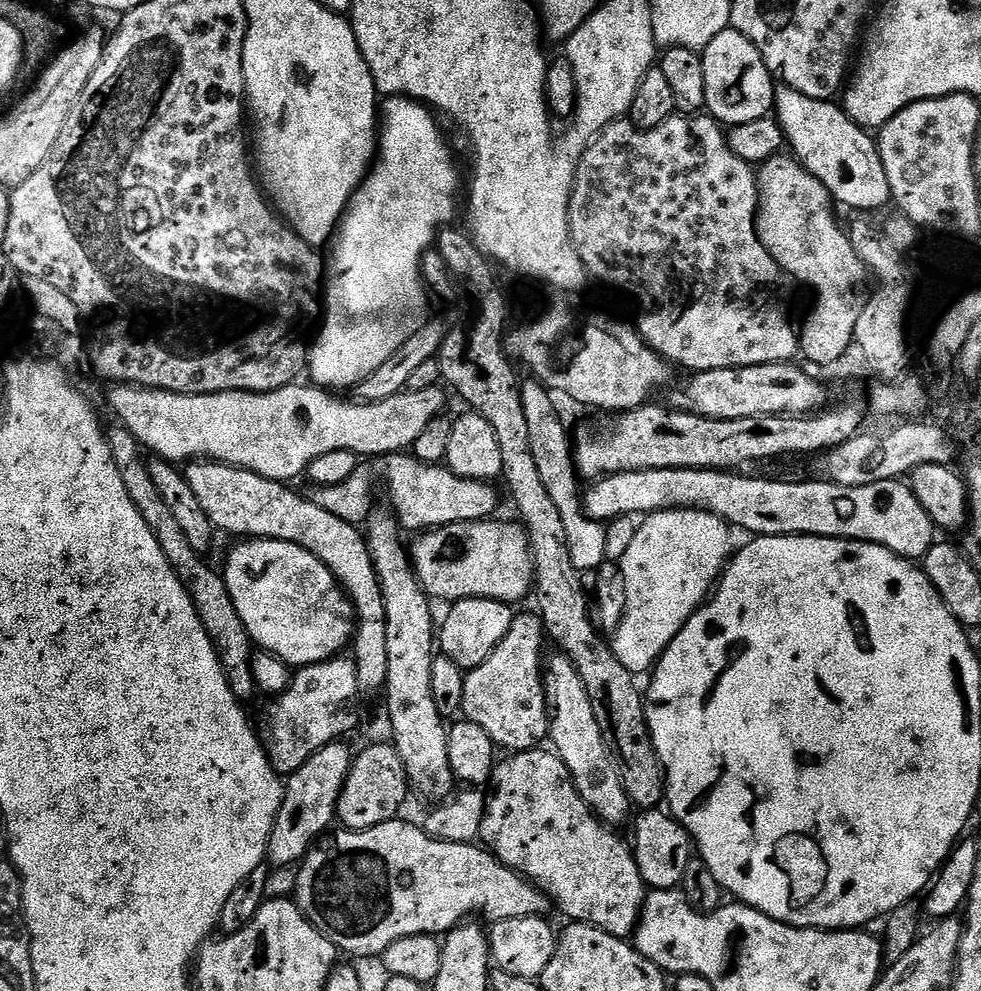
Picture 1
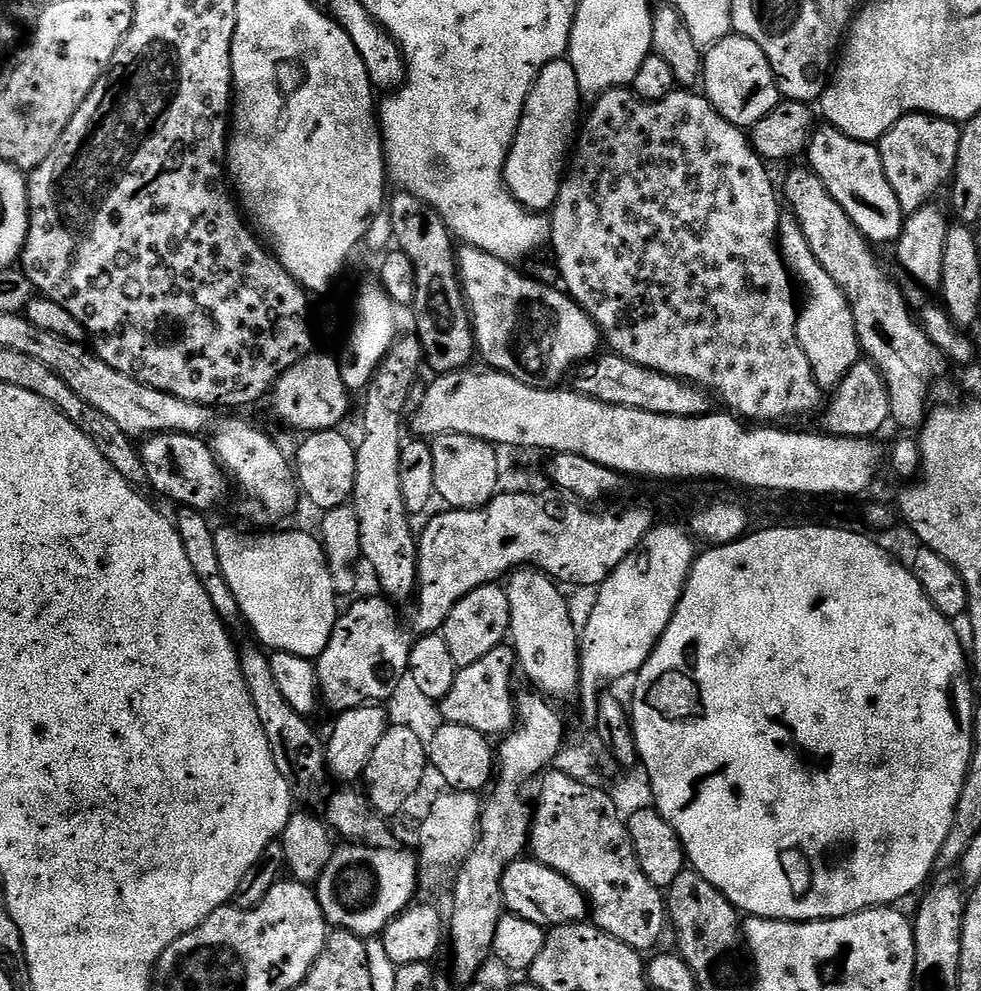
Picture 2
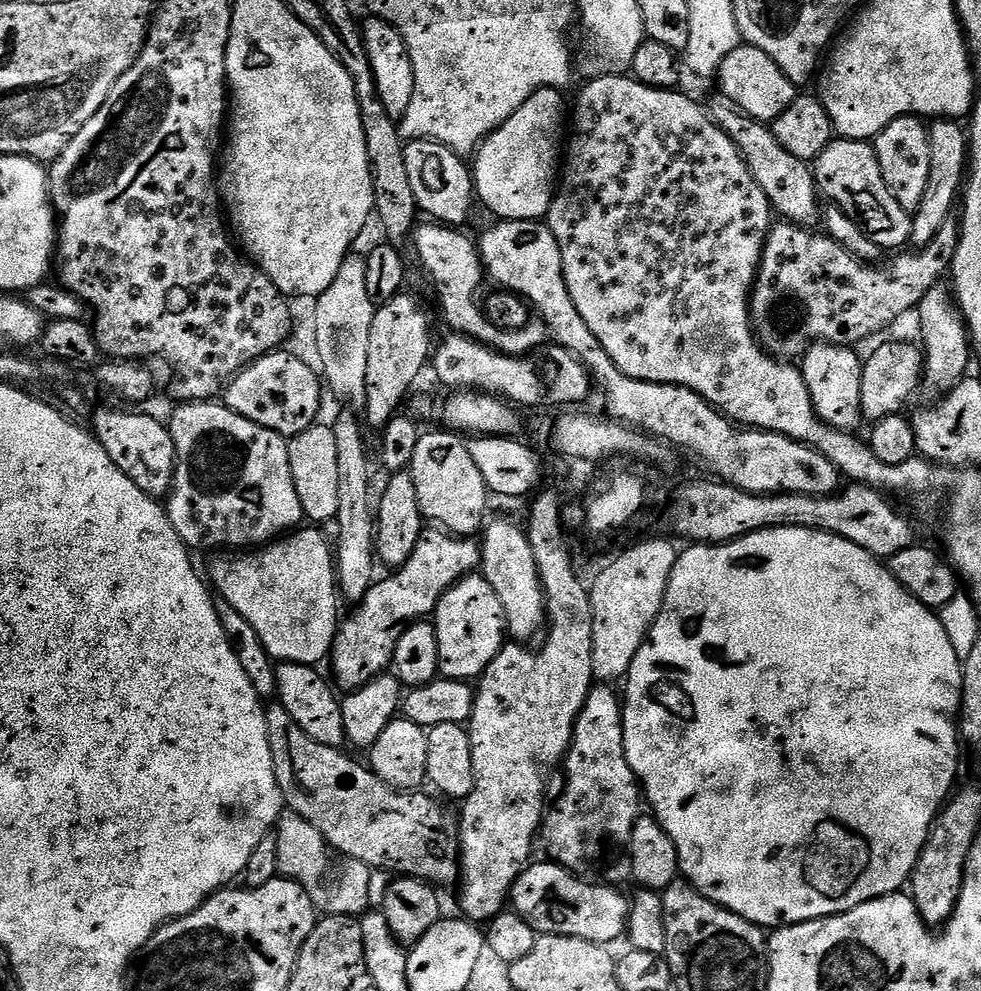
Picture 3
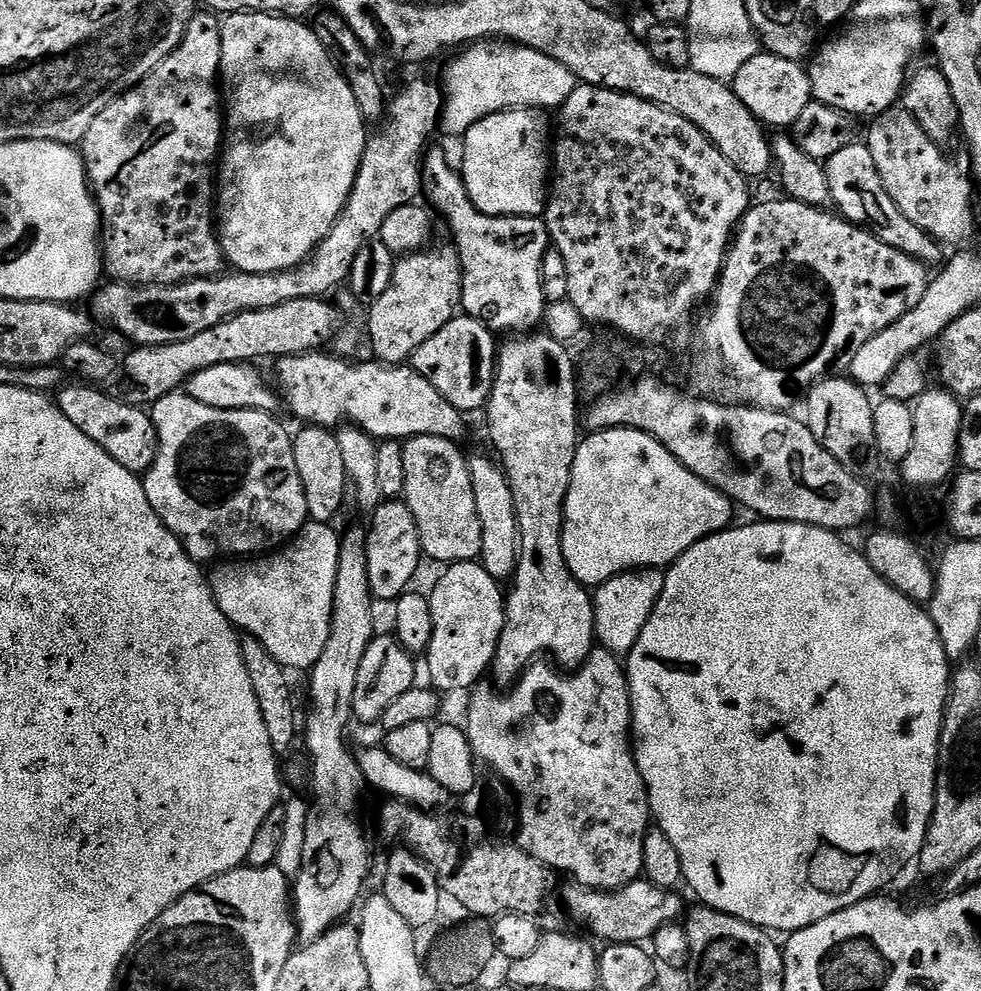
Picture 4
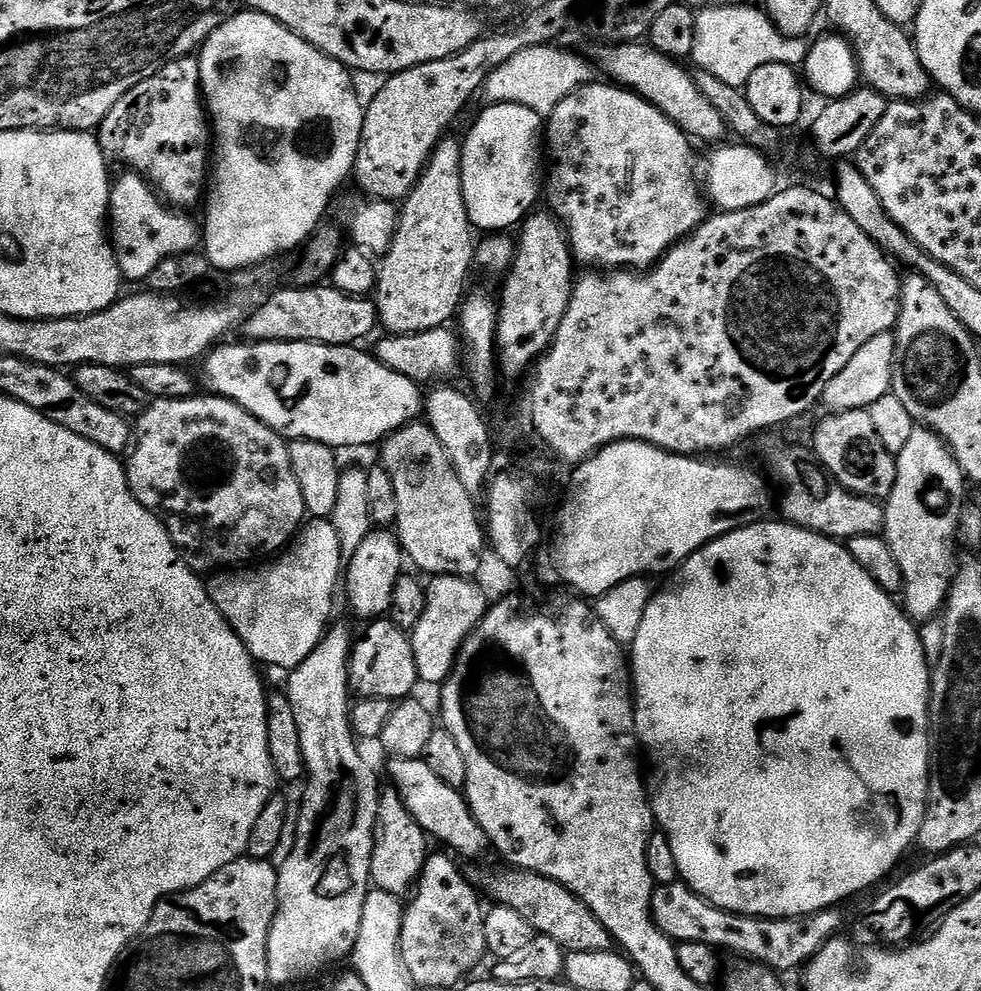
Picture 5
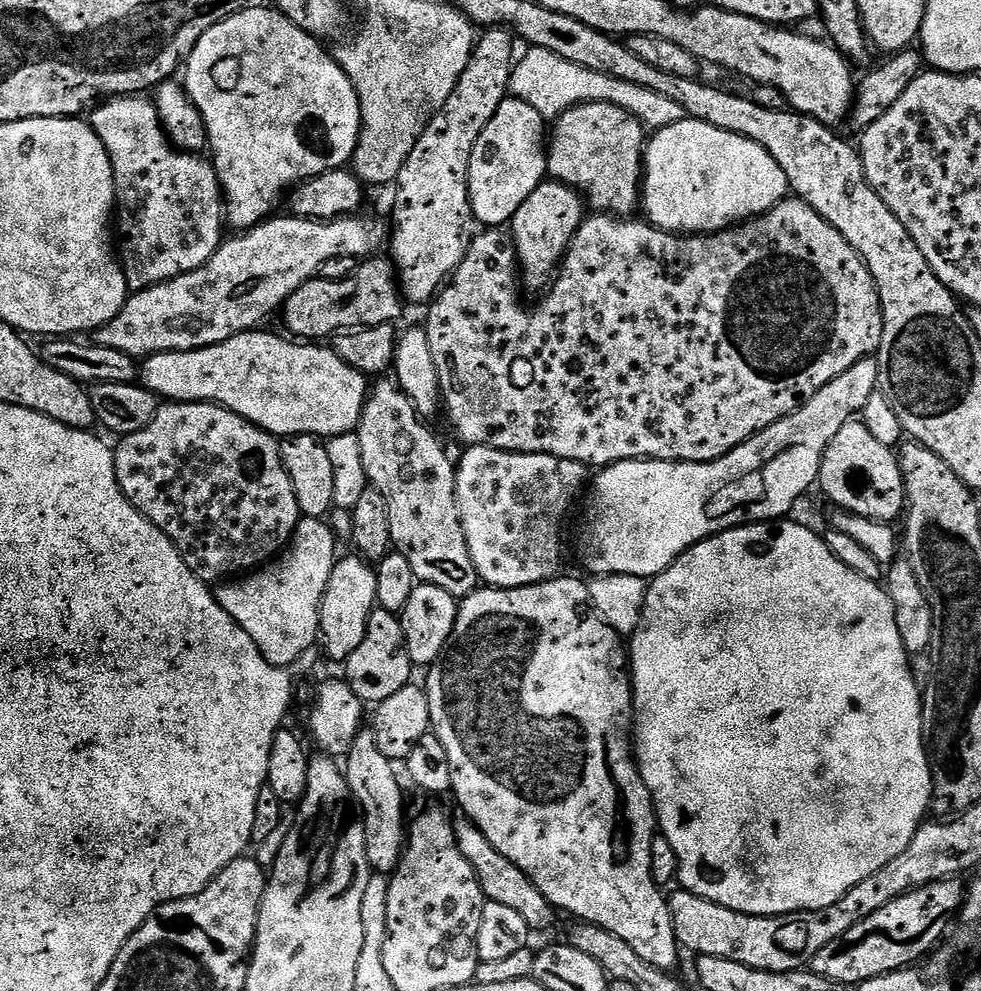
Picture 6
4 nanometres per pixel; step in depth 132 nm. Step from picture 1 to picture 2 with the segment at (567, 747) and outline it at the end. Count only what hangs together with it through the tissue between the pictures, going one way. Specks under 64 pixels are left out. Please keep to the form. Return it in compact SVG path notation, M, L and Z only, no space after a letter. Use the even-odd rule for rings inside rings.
M517 570L506 584L512 623L510 644L516 650L519 671L532 679L531 687L537 693L556 702L567 696L575 697L580 686L578 624L576 628L572 612L559 590L557 581L539 570Z

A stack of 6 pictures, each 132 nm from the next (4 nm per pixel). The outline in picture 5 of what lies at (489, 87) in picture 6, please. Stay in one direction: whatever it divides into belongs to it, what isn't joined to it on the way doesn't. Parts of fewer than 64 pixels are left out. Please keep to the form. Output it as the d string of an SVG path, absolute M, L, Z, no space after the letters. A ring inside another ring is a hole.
M444 138L433 150L427 167L424 168L408 196L399 205L400 221L392 232L392 241L387 241L386 251L378 264L376 273L376 318L381 329L393 336L418 334L426 330L443 328L448 319L460 311L466 295L464 283L468 280L468 271L474 268L477 241L472 240L474 229L464 201L462 178L460 177L461 141Z

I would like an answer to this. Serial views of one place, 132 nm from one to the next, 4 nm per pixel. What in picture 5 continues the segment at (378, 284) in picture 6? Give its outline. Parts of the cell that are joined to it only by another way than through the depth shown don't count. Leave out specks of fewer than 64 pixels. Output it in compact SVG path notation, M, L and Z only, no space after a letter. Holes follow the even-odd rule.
M287 286L281 292L273 291L252 312L251 316L244 321L242 332L252 342L310 342L311 344L346 344L355 345L364 342L372 331L377 331L378 321L376 318L375 299L366 296L351 296L342 294L331 286L317 286L300 288Z

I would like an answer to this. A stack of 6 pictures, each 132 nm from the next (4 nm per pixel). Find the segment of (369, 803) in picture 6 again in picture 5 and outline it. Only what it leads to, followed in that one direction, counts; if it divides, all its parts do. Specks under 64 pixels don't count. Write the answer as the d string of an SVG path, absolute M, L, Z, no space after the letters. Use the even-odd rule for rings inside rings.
M388 786L381 791L376 829L372 835L372 884L386 894L407 897L415 889L424 864L430 855L430 837L418 826L396 789Z

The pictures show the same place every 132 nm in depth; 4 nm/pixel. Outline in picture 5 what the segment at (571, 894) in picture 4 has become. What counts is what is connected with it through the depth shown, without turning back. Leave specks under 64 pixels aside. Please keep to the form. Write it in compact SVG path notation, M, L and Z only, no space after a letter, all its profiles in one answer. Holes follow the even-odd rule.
M683 882L661 884L652 894L652 919L673 942L685 940L686 942L709 944L714 950L725 948L726 951L732 952L728 954L756 960L759 964L775 968L780 974L785 974L784 972L790 971L791 968L803 969L816 955L818 949L826 946L826 942L837 939L841 935L840 927L843 926L844 920L840 917L840 911L839 907L824 908L812 916L789 916L786 920L769 920L759 916L739 916L736 912L723 912L721 908L715 908L709 900L704 900Z

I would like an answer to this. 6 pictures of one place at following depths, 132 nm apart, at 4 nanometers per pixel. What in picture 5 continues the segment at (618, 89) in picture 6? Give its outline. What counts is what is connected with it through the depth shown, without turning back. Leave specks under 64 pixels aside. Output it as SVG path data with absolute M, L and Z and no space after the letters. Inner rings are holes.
M545 46L545 47L538 47L538 48L530 48L530 49L522 49L522 51L518 54L514 55L514 58L510 58L508 62L503 62L502 66L498 66L497 69L493 70L491 74L488 76L488 80L485 81L484 87L482 89L483 95L488 95L487 98L491 103L494 104L517 104L518 106L526 106L530 110L534 110L541 116L541 118L547 118L552 115L552 111L558 106L558 102L562 102L562 98L566 98L570 93L574 90L578 90L584 84L593 83L597 79L598 72L595 67L592 68L590 65L587 64L586 61L583 60L580 56L575 56L572 52L563 52L562 49L558 48L559 46Z

